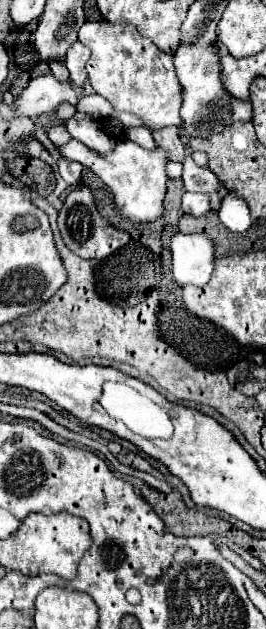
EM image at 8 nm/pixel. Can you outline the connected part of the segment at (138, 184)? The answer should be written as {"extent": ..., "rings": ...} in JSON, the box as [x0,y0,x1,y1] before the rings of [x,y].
{"extent":[58,140,168,224],"rings":[[[70,140],[68,144],[64,144],[58,150],[68,160],[80,162],[82,166],[90,168],[108,186],[108,192],[112,194],[112,206],[120,216],[130,218],[138,224],[148,224],[148,222],[154,222],[162,216],[166,180],[168,180],[166,170],[164,170],[168,154],[164,150],[156,148],[154,152],[148,152],[130,140],[120,140],[112,154],[96,154],[94,150],[86,148],[78,140]]]}

